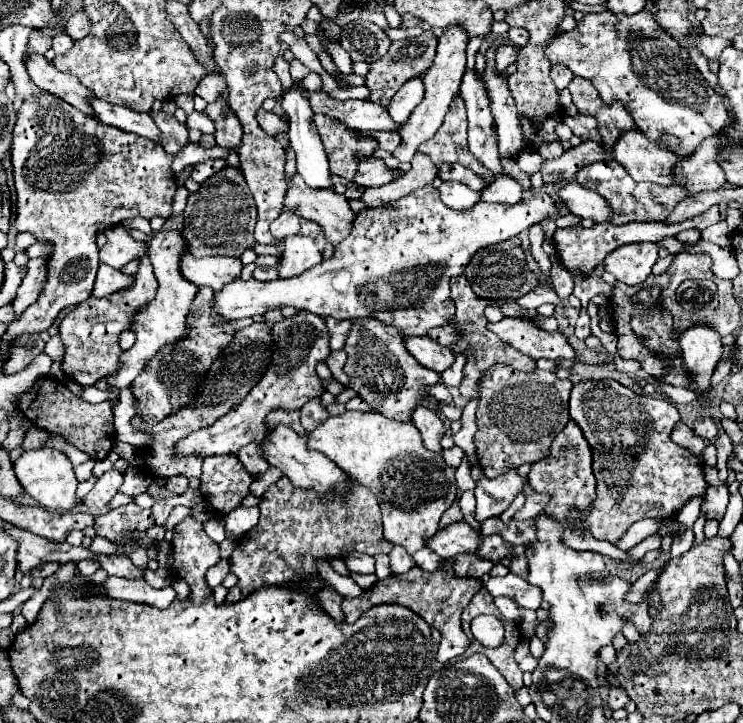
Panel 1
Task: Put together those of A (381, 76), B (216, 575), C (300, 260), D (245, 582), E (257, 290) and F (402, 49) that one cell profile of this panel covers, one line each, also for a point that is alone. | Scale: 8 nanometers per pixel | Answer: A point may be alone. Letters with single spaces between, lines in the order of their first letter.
A F
B
C
D
E

